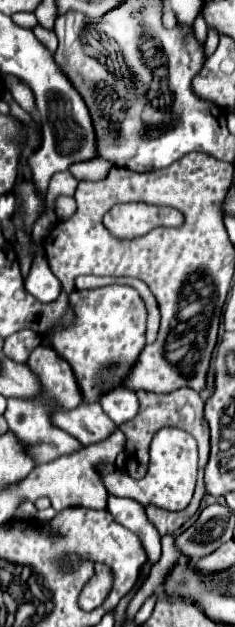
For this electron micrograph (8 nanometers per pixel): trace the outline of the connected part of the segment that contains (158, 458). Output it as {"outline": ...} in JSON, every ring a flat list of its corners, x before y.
{"outline":[[158,431,151,441,151,462,144,479,132,479,124,467,118,467,114,463,100,463,98,469,102,469,102,481,110,495,134,499,144,507,154,505,168,511,180,511,190,503,194,493,198,449,194,437,184,431]]}

